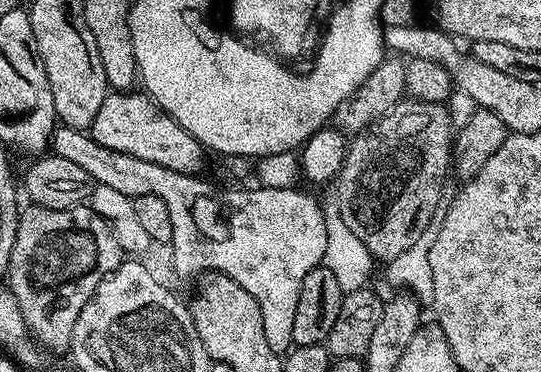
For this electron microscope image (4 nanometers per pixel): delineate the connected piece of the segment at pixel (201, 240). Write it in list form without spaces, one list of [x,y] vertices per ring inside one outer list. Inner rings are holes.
[[[63,125],[57,126],[53,131],[50,151],[51,154],[66,157],[66,161],[74,161],[74,165],[86,169],[93,184],[117,185],[116,175],[124,175],[122,190],[127,195],[162,197],[162,201],[166,201],[170,221],[174,225],[170,250],[177,273],[186,274],[188,263],[201,263],[205,267],[205,272],[229,275],[231,279],[238,281],[238,285],[242,285],[242,289],[246,289],[246,293],[250,293],[258,301],[270,349],[284,353],[293,346],[294,312],[298,309],[298,293],[302,293],[302,277],[306,277],[310,269],[321,266],[326,253],[326,221],[319,198],[316,200],[310,192],[300,191],[299,186],[274,189],[256,185],[253,186],[253,191],[223,191],[222,188],[207,183],[200,175],[178,173],[154,161],[142,161],[142,157],[106,149],[104,145],[98,145],[98,141],[94,141],[91,134],[75,131],[72,127]]]

